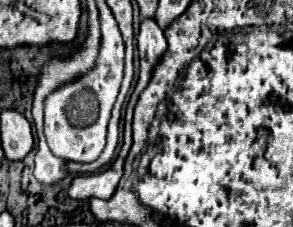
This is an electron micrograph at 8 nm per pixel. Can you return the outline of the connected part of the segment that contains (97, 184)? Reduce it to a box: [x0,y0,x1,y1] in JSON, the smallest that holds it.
[69,153,123,199]

